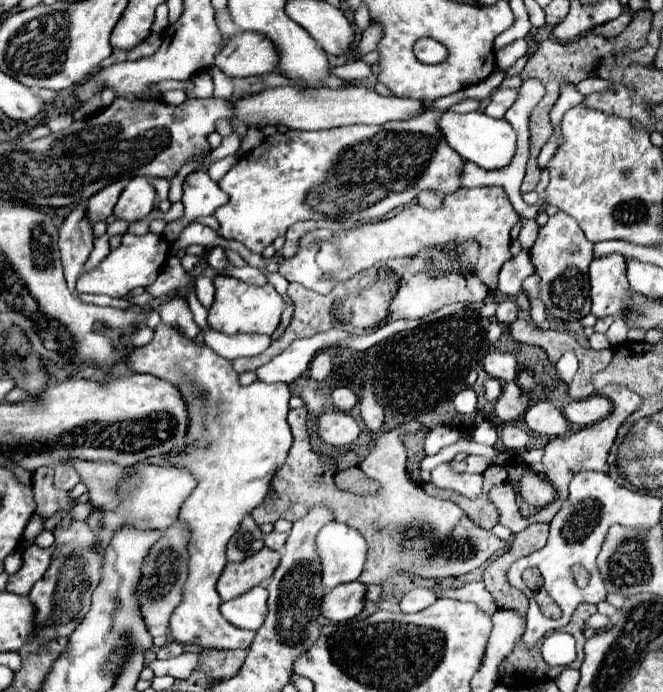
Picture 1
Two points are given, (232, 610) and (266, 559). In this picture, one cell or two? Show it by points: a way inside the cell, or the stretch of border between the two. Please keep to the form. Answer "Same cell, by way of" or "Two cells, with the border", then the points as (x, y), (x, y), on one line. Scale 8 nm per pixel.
Two cells, with the border (223, 602), (233, 600), (238, 596), (243, 596), (252, 588), (264, 584)

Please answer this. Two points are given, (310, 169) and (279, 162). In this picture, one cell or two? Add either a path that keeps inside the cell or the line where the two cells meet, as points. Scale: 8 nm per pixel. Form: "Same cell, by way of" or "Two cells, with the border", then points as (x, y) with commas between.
Same cell, by way of (308, 167)

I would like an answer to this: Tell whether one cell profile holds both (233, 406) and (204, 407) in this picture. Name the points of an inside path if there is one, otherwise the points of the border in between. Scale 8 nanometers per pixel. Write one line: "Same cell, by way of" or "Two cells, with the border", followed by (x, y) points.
Same cell, by way of (219, 410)

